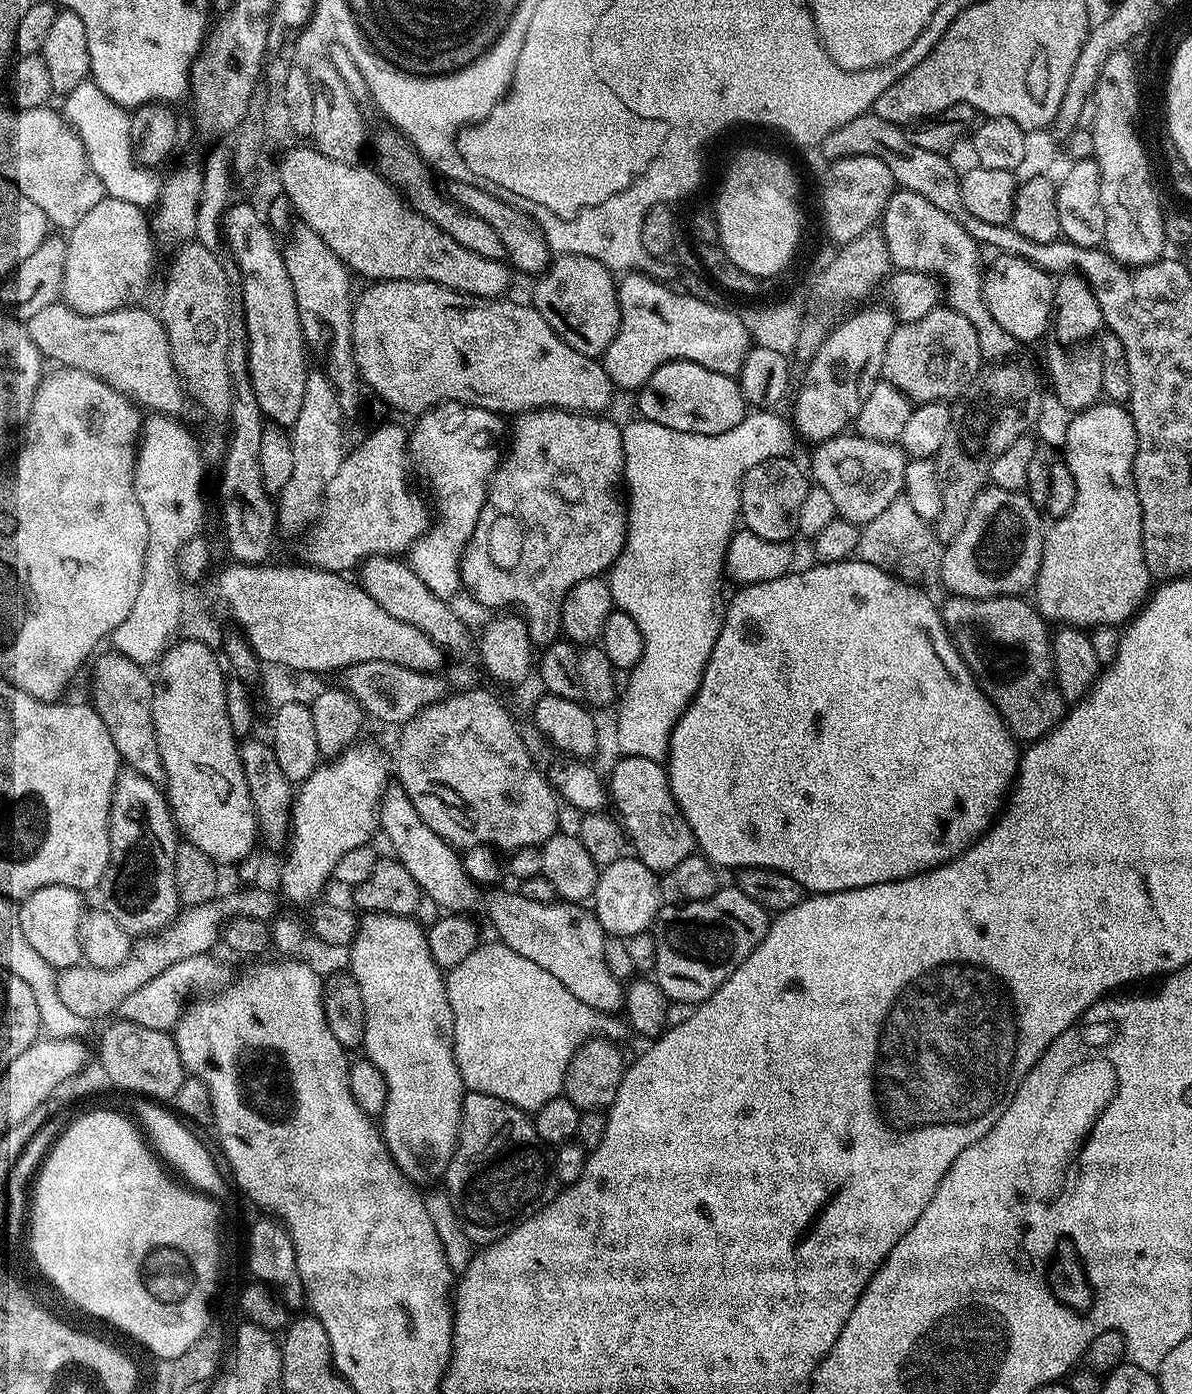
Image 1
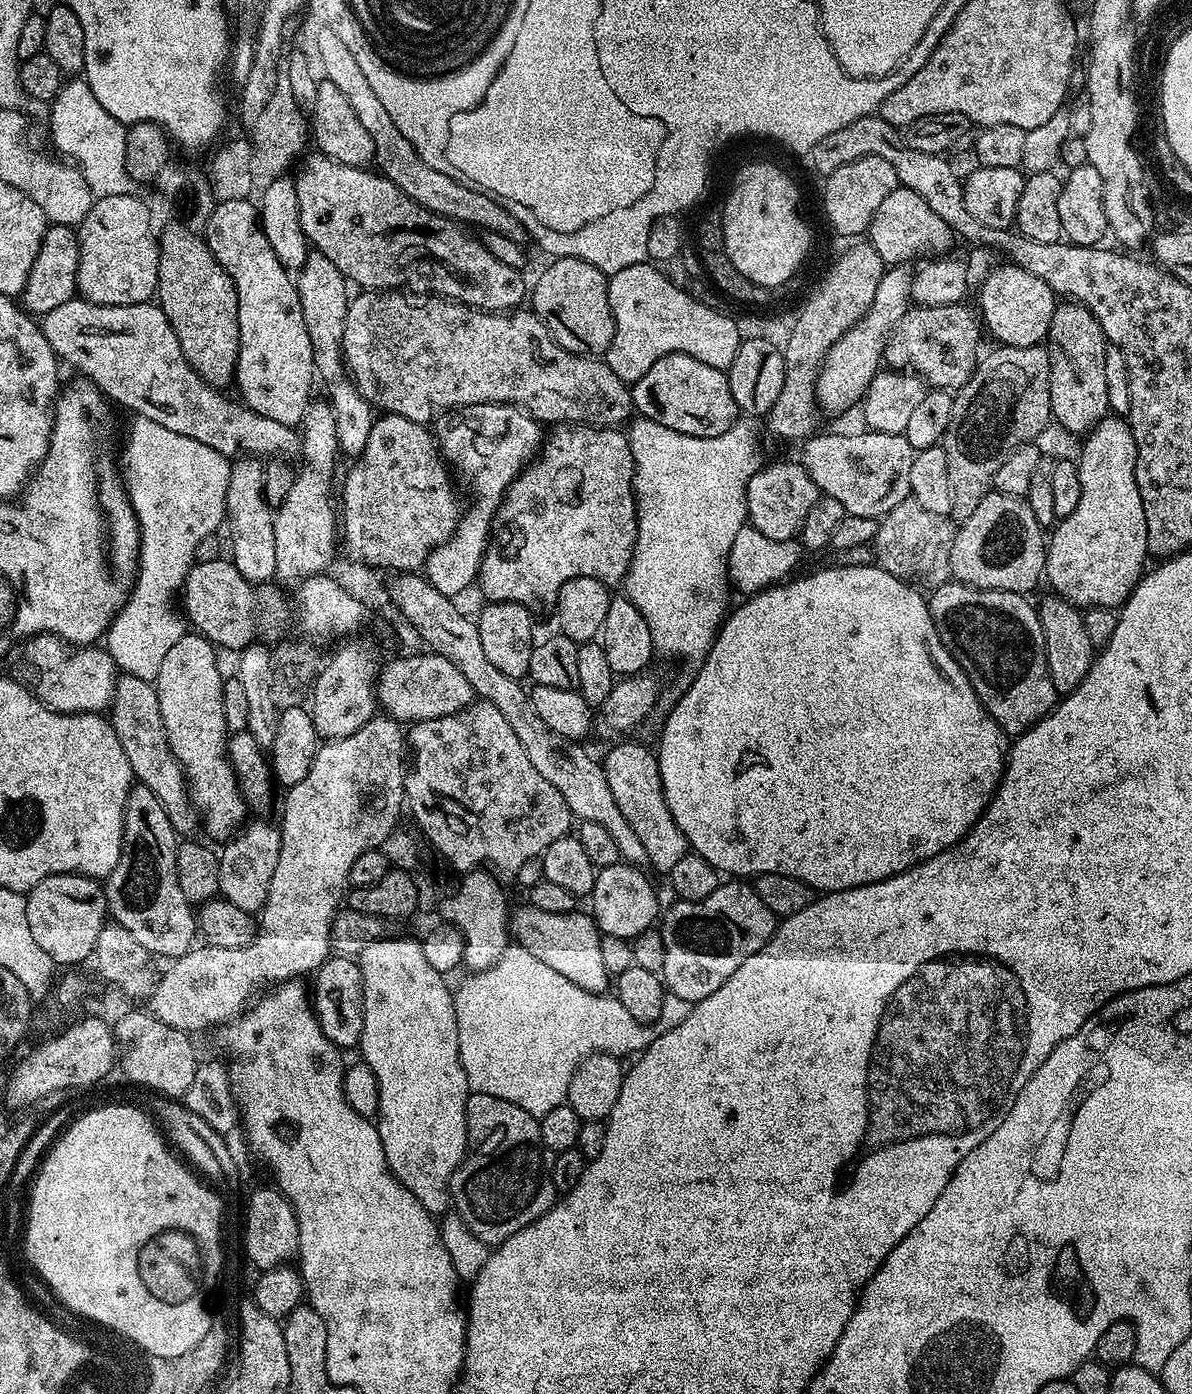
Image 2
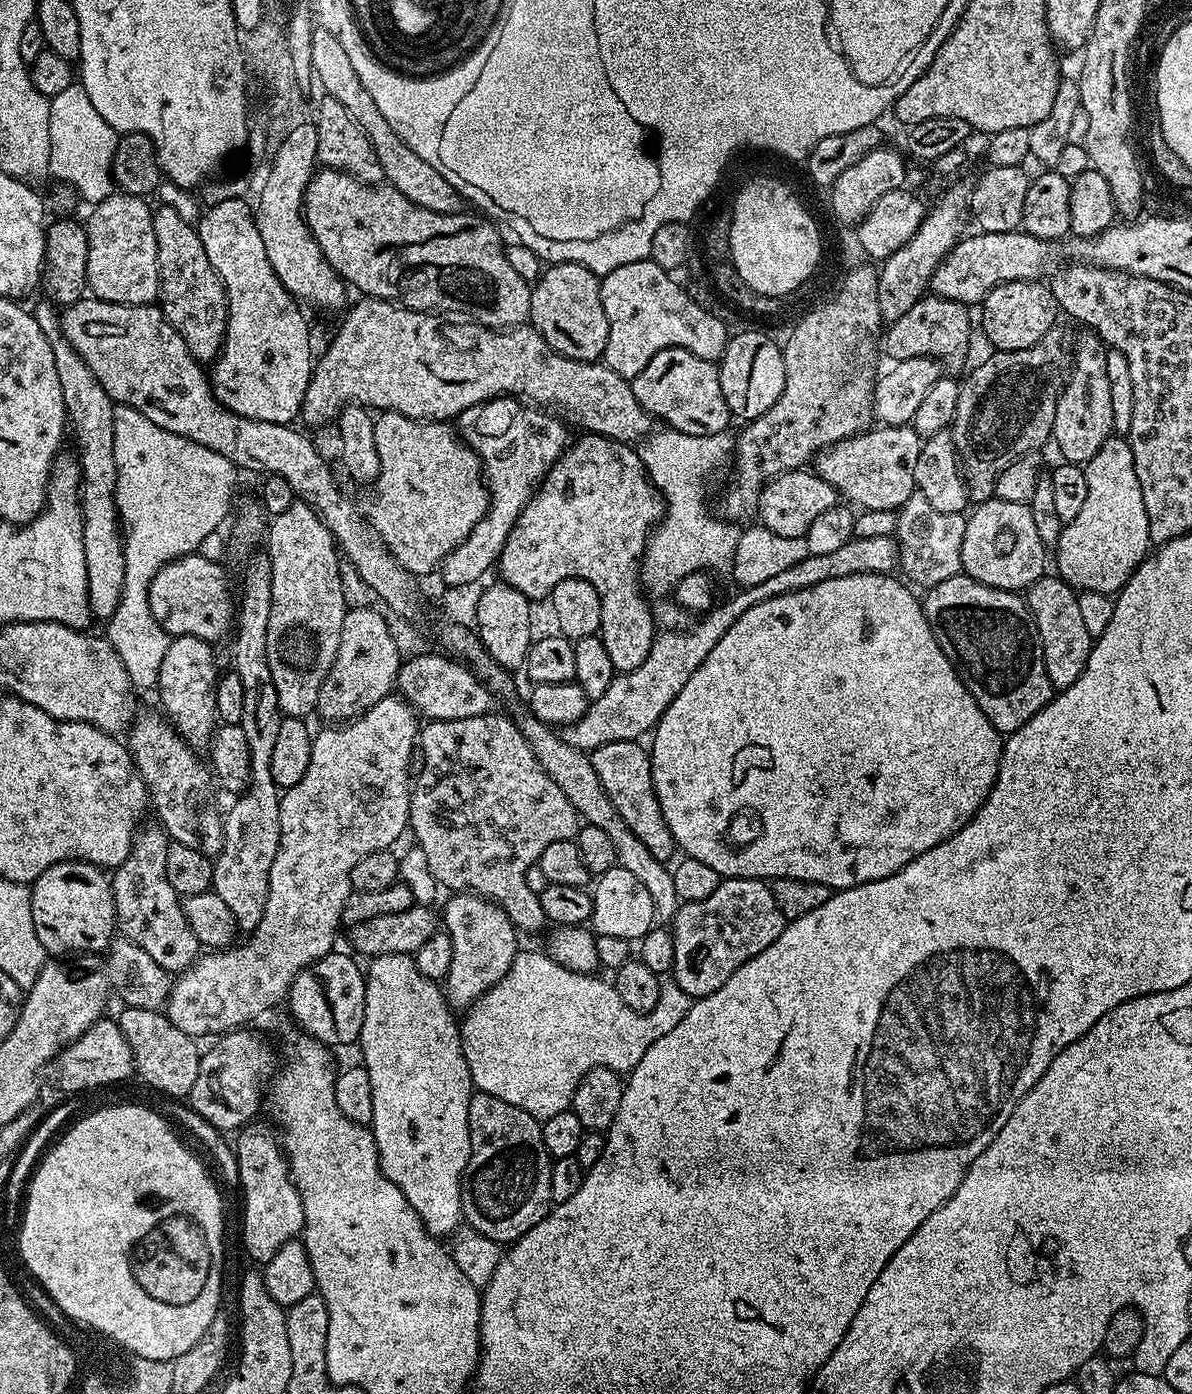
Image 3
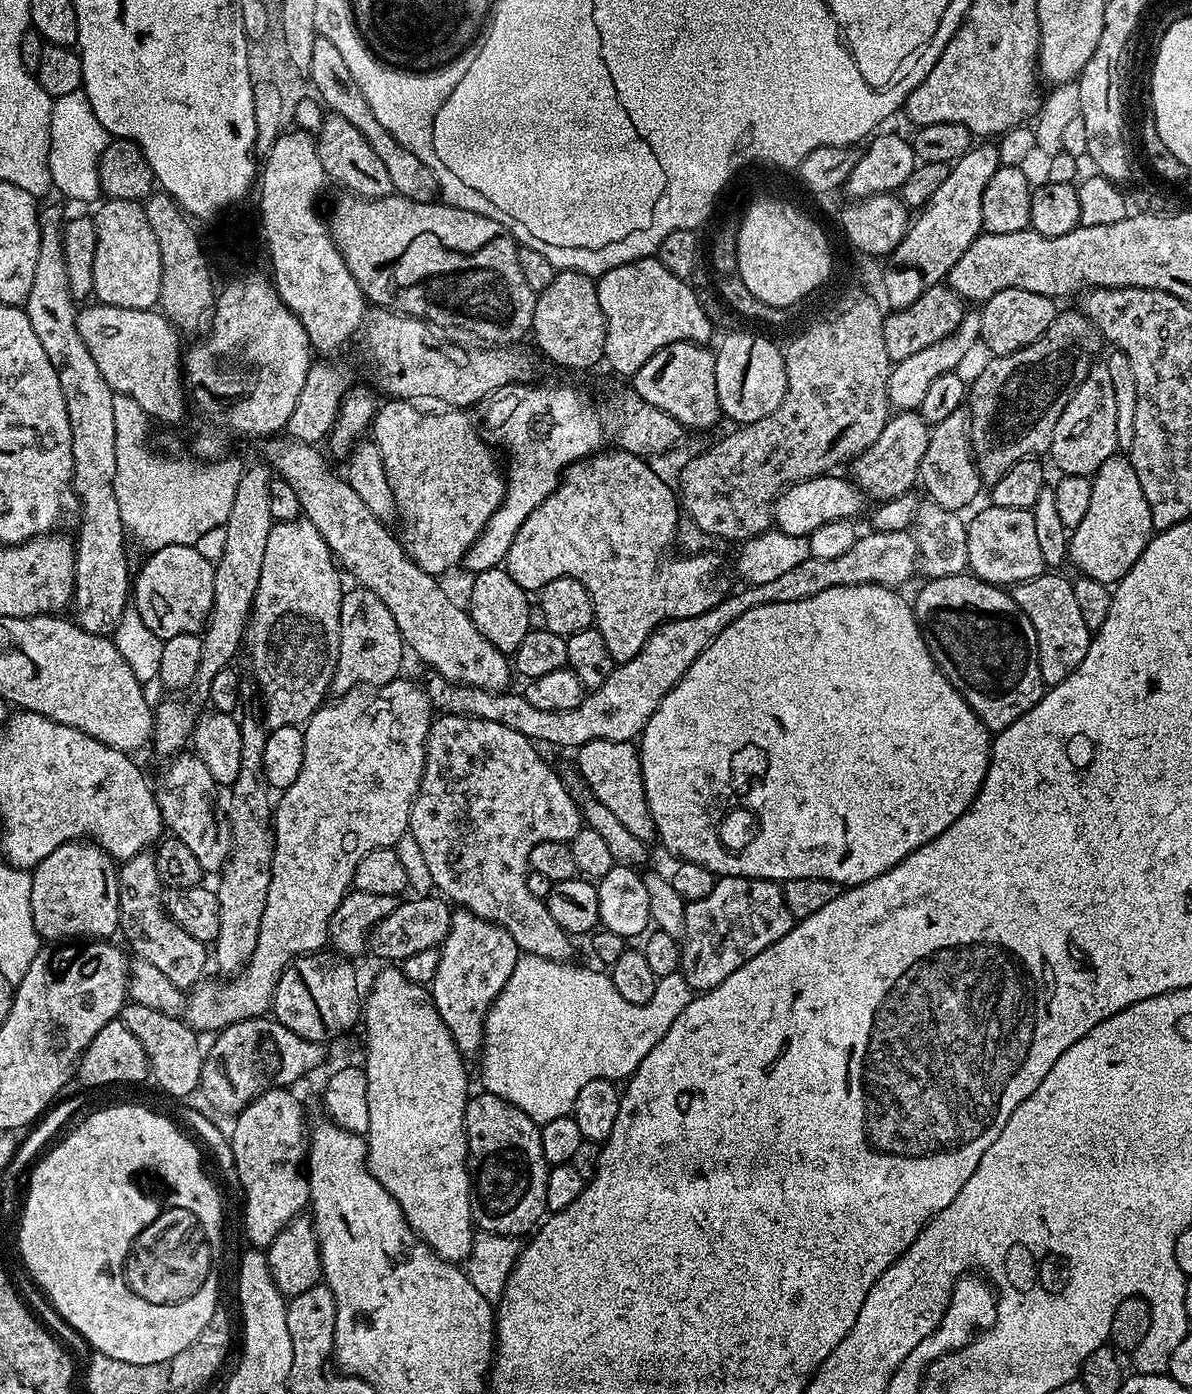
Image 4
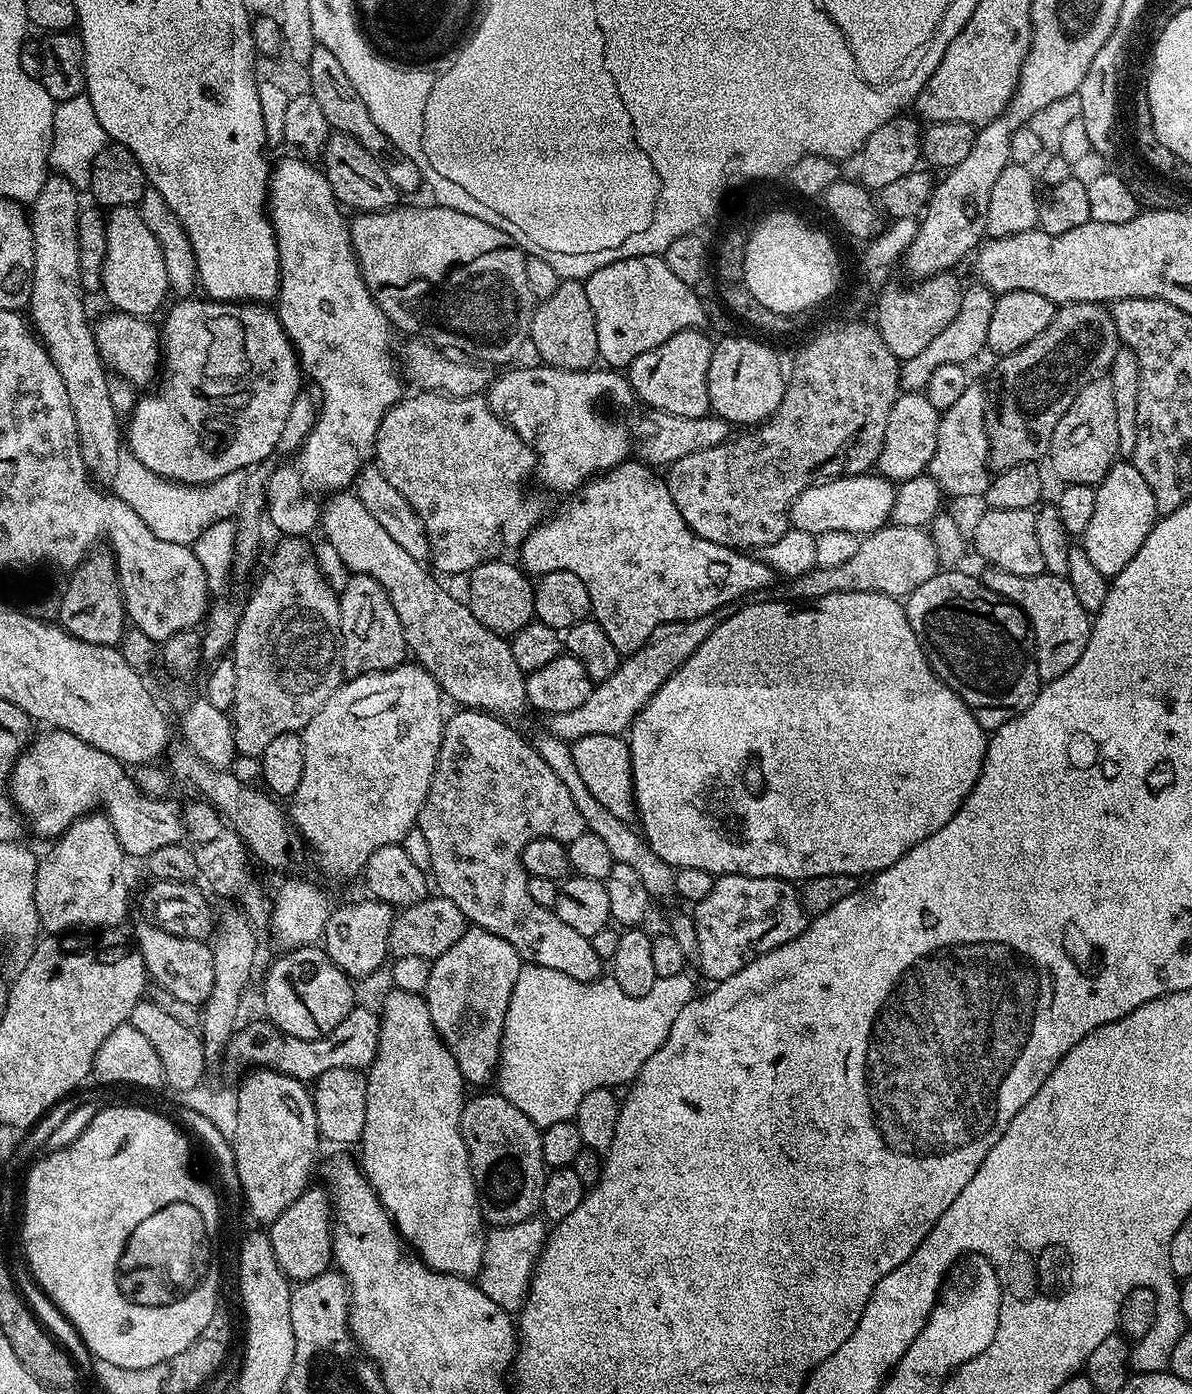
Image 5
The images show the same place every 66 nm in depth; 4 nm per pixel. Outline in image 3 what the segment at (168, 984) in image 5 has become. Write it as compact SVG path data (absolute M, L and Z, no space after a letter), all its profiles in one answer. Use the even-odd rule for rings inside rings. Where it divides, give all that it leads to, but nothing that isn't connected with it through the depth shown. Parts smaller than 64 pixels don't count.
M152 822L149 828L141 827L132 838L126 862L116 867L110 879L116 922L123 939L142 946L142 950L146 950L146 954L150 954L150 958L169 974L179 974L201 955L202 945L198 938L194 938L194 930L190 930L190 922L186 922L181 897L176 895L167 877L166 850L169 843L170 837L159 823Z

